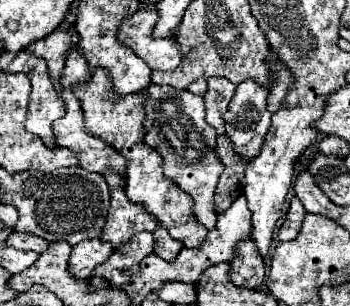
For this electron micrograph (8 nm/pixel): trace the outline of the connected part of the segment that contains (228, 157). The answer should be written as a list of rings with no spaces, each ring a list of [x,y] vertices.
[[[226,135],[218,137],[218,155],[226,165],[224,173],[220,175],[220,183],[216,187],[216,211],[222,213],[232,205],[232,201],[238,195],[242,195],[242,181],[248,159],[234,153],[234,145]]]

